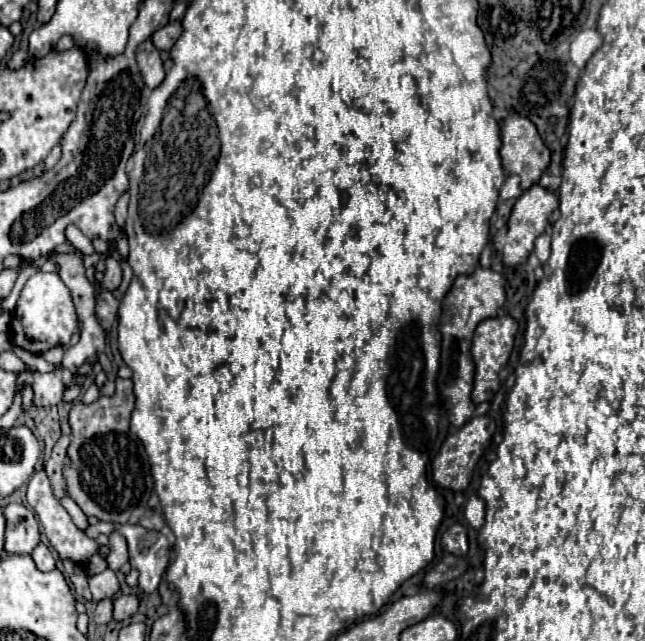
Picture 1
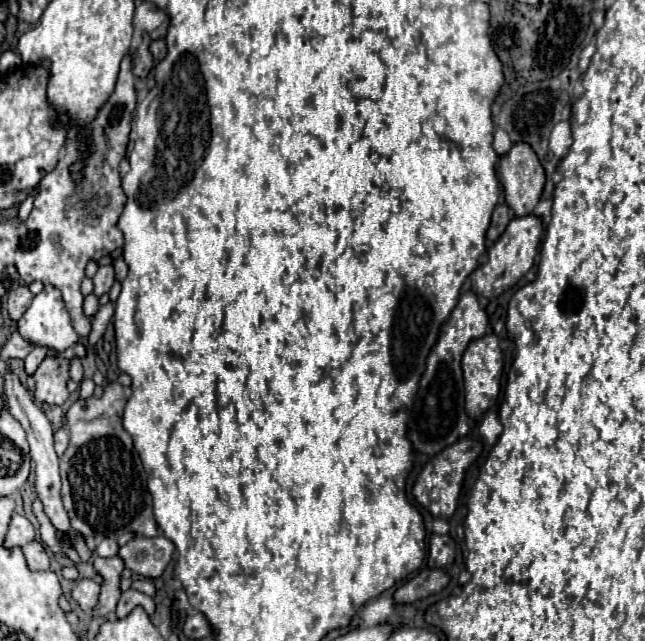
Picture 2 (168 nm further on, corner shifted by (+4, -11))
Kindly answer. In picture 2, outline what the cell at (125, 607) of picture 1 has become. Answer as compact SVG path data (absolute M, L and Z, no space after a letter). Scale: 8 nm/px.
M130 588L130 590L122 592L122 596L120 596L120 602L118 602L118 606L116 606L116 616L118 616L118 618L128 616L136 606L142 606L148 616L154 614L154 600L152 600L150 596L146 596L146 594L142 594L142 592Z

